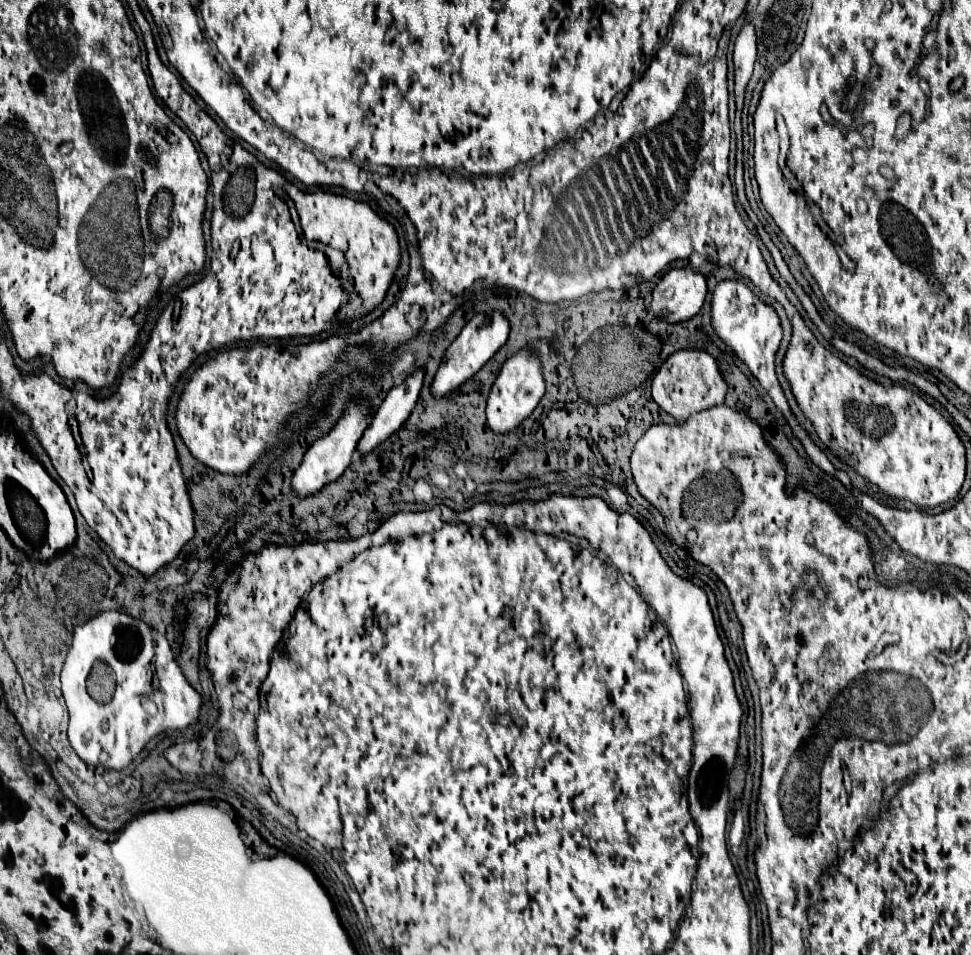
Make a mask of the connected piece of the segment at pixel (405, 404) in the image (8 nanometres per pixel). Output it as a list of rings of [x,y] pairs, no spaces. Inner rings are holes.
[[[417,368],[401,384],[389,390],[387,398],[375,412],[369,428],[365,430],[363,438],[359,440],[359,446],[357,446],[359,454],[369,454],[375,446],[379,446],[379,442],[387,440],[395,430],[399,430],[399,426],[407,420],[407,416],[411,414],[419,398],[423,376],[425,376],[425,370]]]

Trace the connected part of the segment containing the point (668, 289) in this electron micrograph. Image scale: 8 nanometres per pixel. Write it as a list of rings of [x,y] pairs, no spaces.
[[[691,268],[669,270],[647,302],[655,316],[667,316],[669,322],[683,322],[693,318],[707,298],[705,276]]]

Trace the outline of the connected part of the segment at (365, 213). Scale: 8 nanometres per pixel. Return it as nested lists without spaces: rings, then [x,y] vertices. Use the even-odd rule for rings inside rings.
[[[291,182],[283,184],[283,192],[293,200],[307,240],[319,241],[345,252],[345,258],[353,270],[355,292],[363,294],[363,306],[371,306],[373,310],[385,298],[399,264],[399,244],[393,226],[379,218],[370,205],[347,196],[329,192],[303,194]]]

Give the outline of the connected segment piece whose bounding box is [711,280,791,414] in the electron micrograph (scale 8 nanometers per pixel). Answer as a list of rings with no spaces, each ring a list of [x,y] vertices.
[[[723,280],[713,292],[713,304],[711,304],[711,320],[715,332],[721,336],[723,342],[731,346],[731,350],[749,366],[751,374],[761,382],[761,386],[769,392],[773,402],[787,414],[791,414],[787,398],[781,390],[781,384],[775,374],[775,354],[779,350],[783,328],[779,322],[779,316],[775,308],[767,302],[763,302],[751,286],[747,286],[743,280]]]

